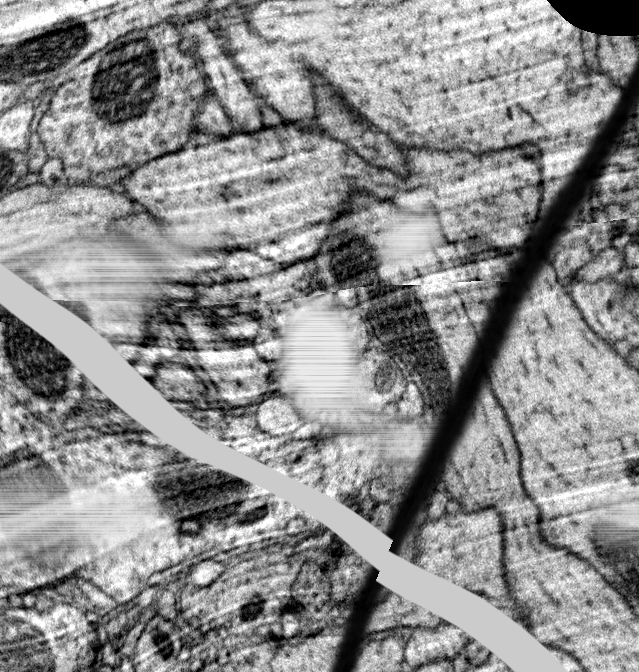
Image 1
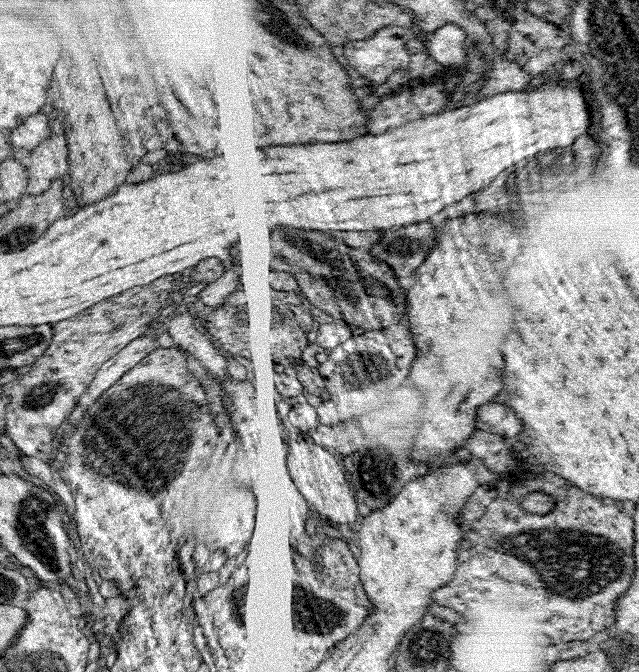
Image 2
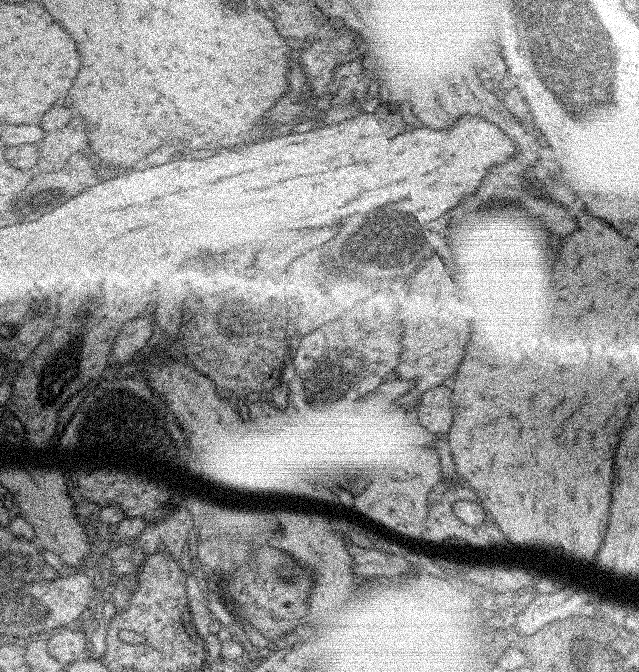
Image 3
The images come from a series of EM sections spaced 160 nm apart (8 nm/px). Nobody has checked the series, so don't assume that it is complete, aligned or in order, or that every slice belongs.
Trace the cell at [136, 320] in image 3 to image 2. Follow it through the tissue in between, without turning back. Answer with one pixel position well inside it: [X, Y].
[136, 350]

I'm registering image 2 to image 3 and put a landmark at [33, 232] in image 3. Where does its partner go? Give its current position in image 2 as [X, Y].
[21, 263]

